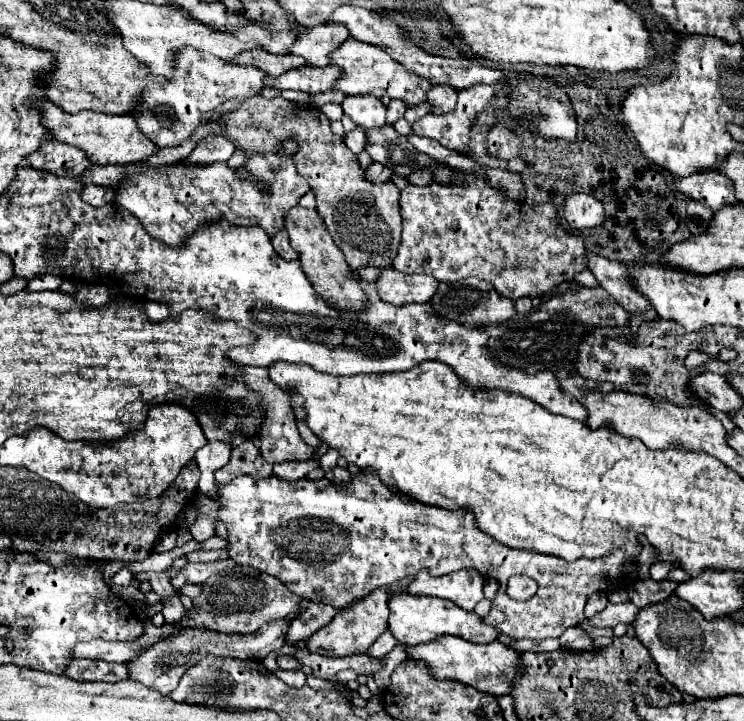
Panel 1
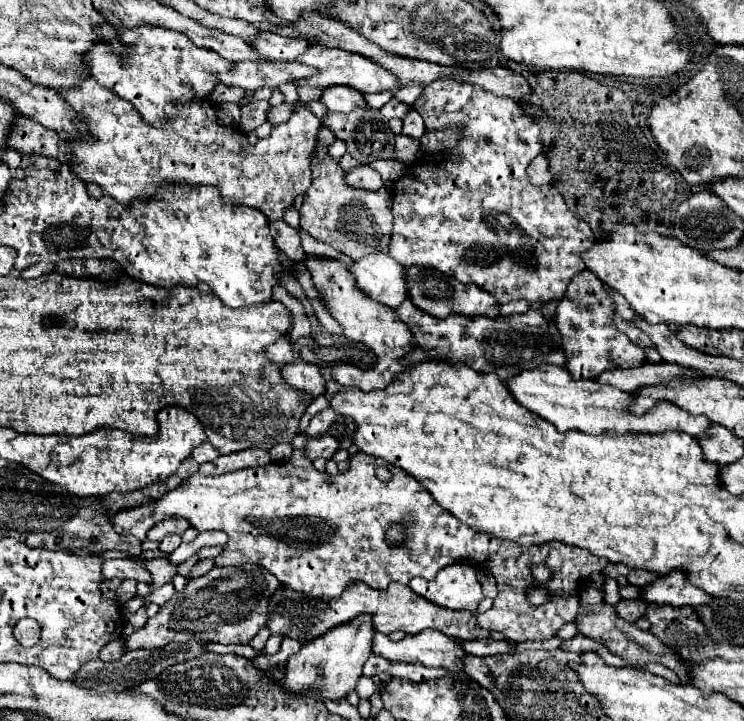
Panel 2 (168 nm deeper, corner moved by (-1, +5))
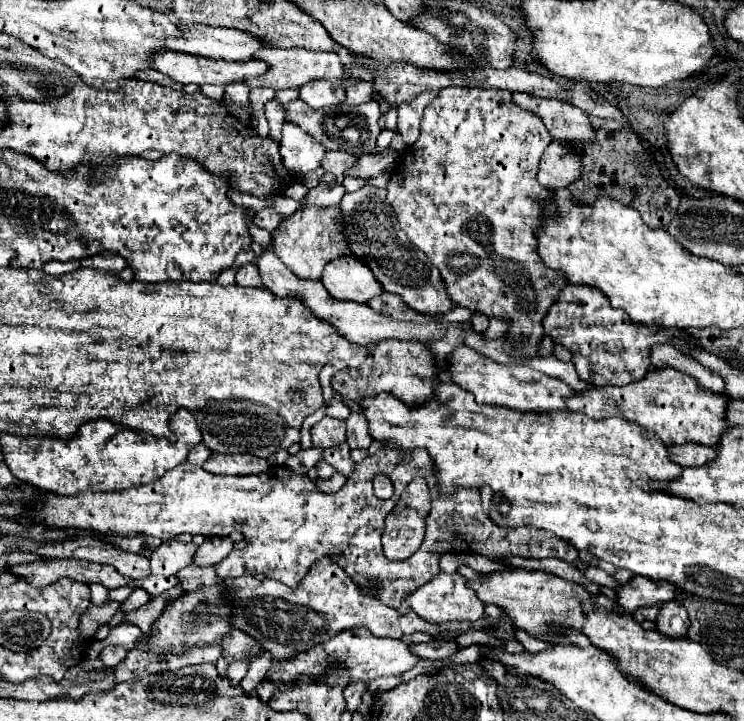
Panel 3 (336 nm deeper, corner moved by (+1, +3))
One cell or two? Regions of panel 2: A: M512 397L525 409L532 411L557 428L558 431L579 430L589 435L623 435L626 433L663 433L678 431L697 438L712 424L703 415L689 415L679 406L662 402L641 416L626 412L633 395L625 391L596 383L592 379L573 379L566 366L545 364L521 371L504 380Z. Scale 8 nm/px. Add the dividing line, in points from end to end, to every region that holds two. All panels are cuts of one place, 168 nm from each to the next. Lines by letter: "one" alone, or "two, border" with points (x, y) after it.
A: one

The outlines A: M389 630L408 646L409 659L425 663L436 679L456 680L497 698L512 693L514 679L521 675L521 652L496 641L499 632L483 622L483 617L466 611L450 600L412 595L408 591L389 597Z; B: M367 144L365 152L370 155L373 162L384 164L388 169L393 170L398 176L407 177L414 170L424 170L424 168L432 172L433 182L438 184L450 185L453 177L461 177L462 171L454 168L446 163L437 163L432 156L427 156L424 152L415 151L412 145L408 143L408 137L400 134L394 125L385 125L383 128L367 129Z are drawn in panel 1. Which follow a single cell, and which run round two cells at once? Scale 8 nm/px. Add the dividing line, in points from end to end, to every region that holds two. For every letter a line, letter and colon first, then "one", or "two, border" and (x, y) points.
A: two, border (495, 641), (478, 643), (447, 634), (408, 647)
B: one

